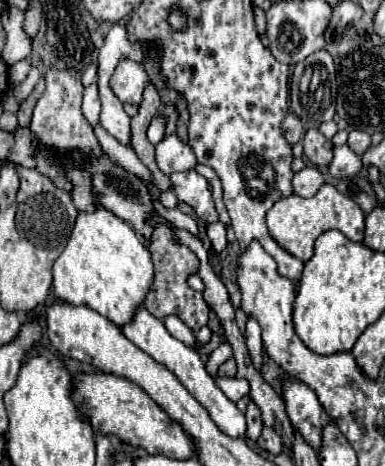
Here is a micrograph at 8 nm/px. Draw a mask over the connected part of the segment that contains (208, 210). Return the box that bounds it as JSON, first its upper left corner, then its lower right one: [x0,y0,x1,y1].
[170,169,218,225]

